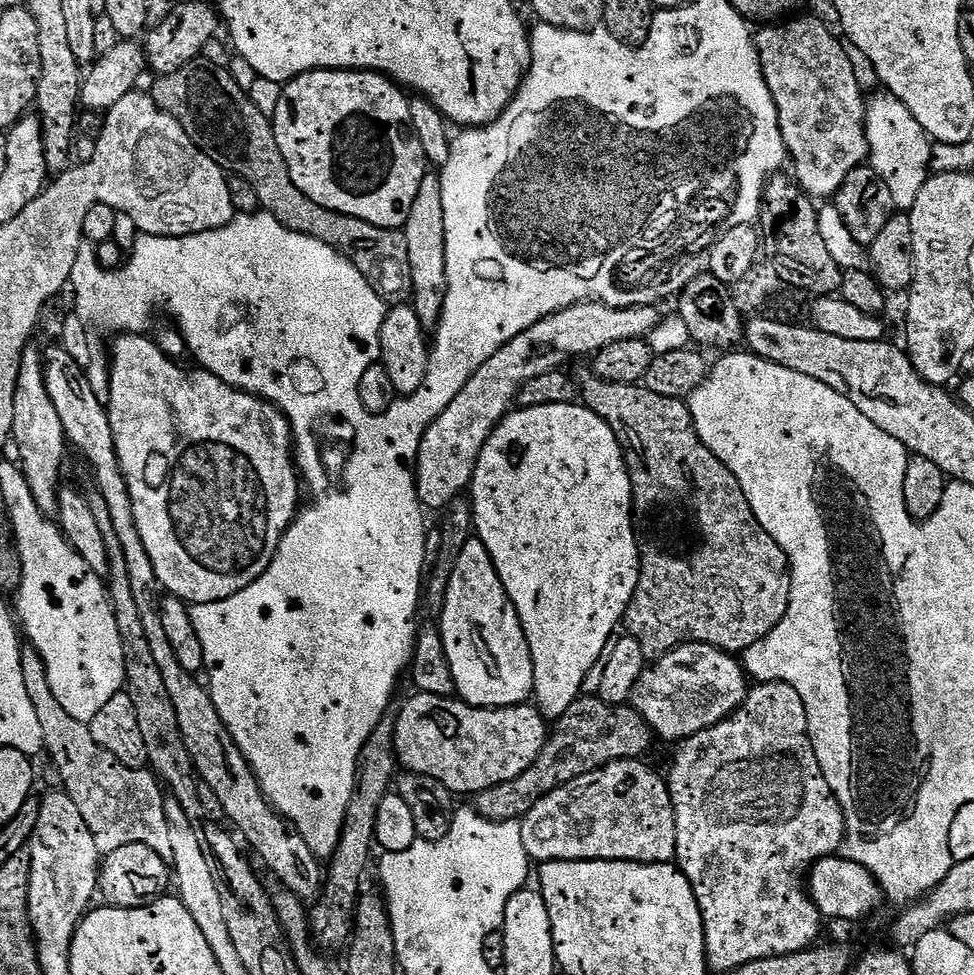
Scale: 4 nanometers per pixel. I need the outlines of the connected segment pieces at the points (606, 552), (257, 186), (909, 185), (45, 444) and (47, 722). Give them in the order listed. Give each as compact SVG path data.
M583 403L517 407L490 434L486 446L482 446L482 454L472 475L470 503L475 535L486 546L486 550L490 550L494 570L502 586L506 586L506 594L510 602L514 602L514 610L518 610L518 618L530 646L530 658L534 662L534 706L544 715L545 720L558 721L584 692L584 683L590 670L594 670L594 662L605 659L610 641L617 635L616 627L621 627L626 610L634 598L634 590L638 586L640 551L636 541L636 526L632 522L632 483L624 461L624 452L616 441L614 430L610 430L608 423L584 407Z
M193 62L182 66L182 70L174 70L172 74L160 76L157 84L150 88L154 102L166 114L170 114L190 134L194 146L209 156L225 173L241 176L250 184L251 189L258 194L258 202L263 211L269 212L284 228L297 232L303 236L314 238L326 246L340 253L345 260L351 262L370 282L370 286L379 294L388 306L405 303L412 295L412 279L408 269L408 255L406 254L406 238L403 231L395 228L379 228L370 222L362 222L353 216L338 214L334 210L326 210L326 206L318 206L314 198L306 198L298 186L294 186L294 178L290 178L290 170L278 150L278 142L274 138L274 130L269 117L254 106L251 95L242 91L238 82L234 82L228 68L219 68L205 62Z
M880 90L873 100L871 97L867 101L866 138L871 168L886 182L897 209L911 210L918 198L918 190L922 190L930 175L933 141L926 130L918 126L918 118L914 118L914 114L886 90Z
M29 346L22 354L21 369L18 372L17 389L14 390L14 424L11 443L15 446L18 463L34 494L34 502L44 517L52 518L60 510L60 467L64 464L66 441L62 422L54 411L54 402L50 402L50 393L46 390L44 377L44 357L41 349Z
M25 647L20 653L20 661L22 662L22 682L26 682L26 694L30 694L30 702L34 702L34 714L38 714L38 722L42 725L44 752L52 759L49 760L51 767L55 768L56 773L62 778L63 791L68 793L74 806L78 806L86 826L90 826L90 834L94 834L94 846L98 846L101 854L107 854L130 843L141 843L142 846L148 846L150 850L154 850L164 861L171 861L170 837L166 835L166 810L164 809L166 792L160 781L147 767L131 768L118 762L114 754L102 750L102 746L94 742L89 725L78 722L78 718L70 718L70 714L62 710L62 702L54 698L52 687L48 685L48 671L35 648Z

